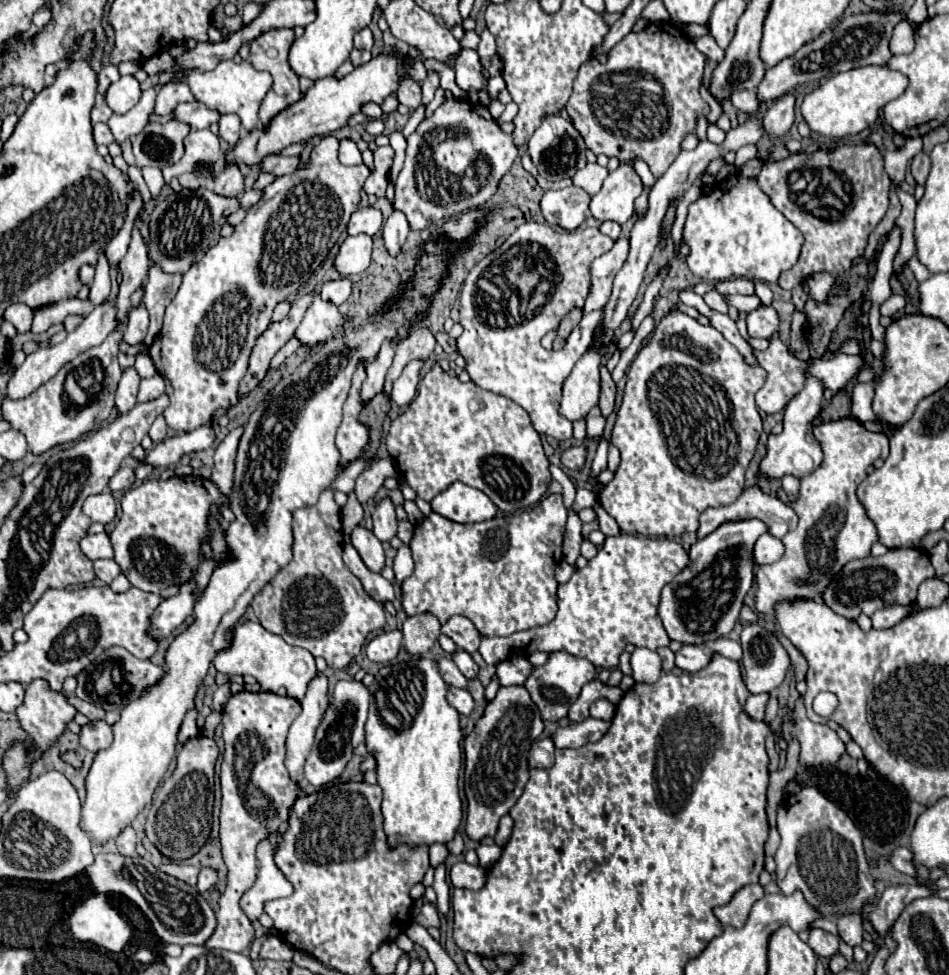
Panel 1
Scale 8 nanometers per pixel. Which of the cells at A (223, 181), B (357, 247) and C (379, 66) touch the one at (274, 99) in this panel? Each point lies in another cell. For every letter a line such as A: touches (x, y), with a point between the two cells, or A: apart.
A: apart
B: apart
C: touches (281, 110)

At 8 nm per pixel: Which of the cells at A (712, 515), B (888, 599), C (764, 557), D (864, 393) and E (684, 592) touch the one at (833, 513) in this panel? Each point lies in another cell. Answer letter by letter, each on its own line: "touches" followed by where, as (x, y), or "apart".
A: touches (796, 518)
B: touches (840, 569)
C: touches (778, 559)
D: touches (856, 419)
E: touches (754, 574)

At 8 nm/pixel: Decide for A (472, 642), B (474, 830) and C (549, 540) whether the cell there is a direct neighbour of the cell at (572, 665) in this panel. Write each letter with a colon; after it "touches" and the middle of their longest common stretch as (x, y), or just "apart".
A: apart
B: touches (534, 703)
C: apart

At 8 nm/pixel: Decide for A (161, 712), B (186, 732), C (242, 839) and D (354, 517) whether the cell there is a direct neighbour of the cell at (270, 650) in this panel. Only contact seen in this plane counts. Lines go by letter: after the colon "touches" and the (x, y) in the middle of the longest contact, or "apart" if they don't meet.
A: touches (228, 645)
B: apart
C: touches (291, 697)
D: apart

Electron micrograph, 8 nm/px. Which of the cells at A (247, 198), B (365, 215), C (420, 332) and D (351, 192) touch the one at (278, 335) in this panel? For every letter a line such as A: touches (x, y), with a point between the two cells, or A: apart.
A: apart
B: apart
C: apart
D: touches (248, 359)

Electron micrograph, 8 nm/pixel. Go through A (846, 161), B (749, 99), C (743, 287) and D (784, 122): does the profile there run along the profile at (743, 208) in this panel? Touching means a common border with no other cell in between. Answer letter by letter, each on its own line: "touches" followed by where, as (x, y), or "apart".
A: touches (788, 220)
B: apart
C: touches (737, 277)
D: apart

